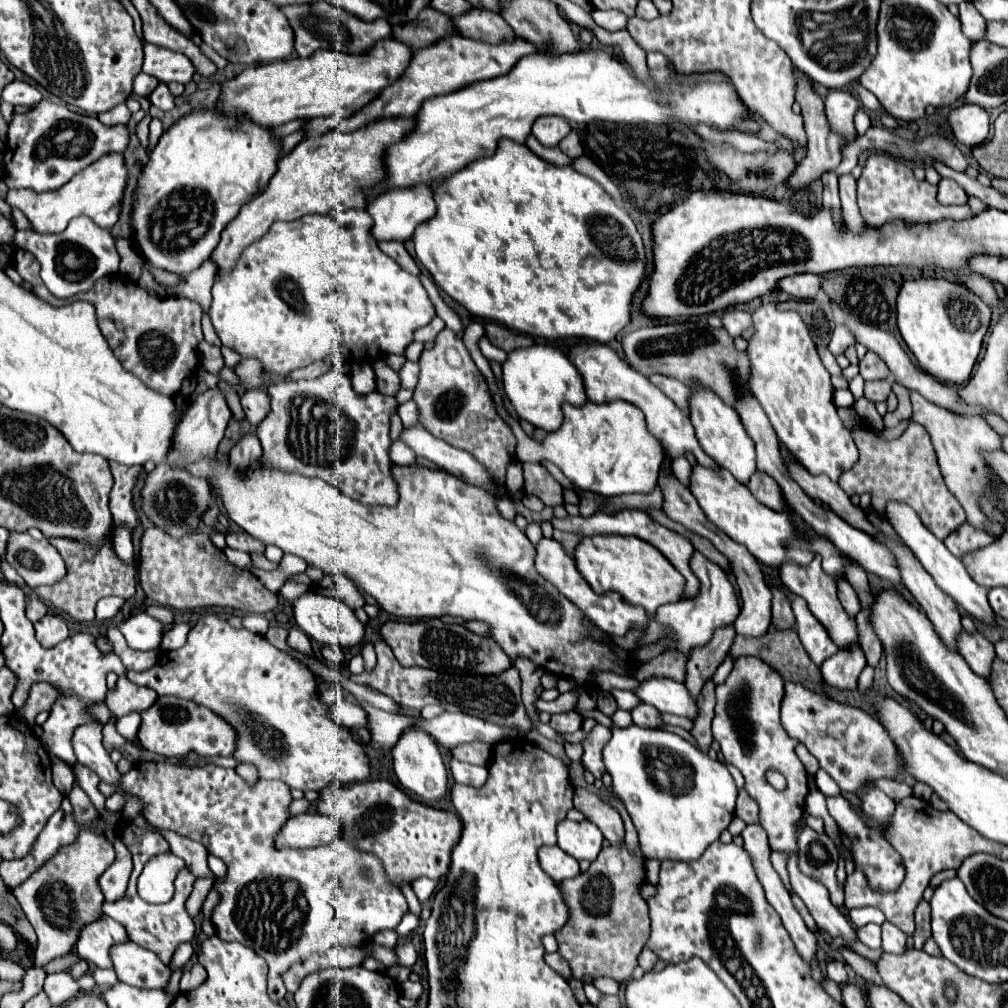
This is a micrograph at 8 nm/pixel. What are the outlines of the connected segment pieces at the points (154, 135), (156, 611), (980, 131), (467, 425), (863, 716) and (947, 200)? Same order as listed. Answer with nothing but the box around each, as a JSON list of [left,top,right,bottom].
[[149,118,164,151],[144,604,174,624],[946,104,990,146],[414,328,516,496],[782,682,900,792],[938,178,968,206]]

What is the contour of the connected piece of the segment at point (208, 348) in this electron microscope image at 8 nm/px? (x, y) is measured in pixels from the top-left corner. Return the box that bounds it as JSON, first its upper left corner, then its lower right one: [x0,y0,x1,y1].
[198,342,224,372]

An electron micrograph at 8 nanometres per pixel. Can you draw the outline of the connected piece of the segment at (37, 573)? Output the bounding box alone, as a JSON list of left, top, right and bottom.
[6,532,64,588]

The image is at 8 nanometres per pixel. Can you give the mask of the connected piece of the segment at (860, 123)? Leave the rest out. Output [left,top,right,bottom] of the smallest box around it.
[854,110,871,136]

